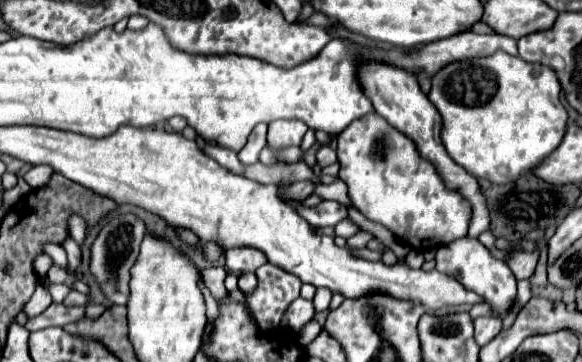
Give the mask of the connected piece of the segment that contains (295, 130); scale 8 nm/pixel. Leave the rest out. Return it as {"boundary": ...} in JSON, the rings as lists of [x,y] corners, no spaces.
{"boundary":[[[274,120],[268,126],[268,148],[276,154],[280,148],[300,146],[308,126],[298,120]]]}

